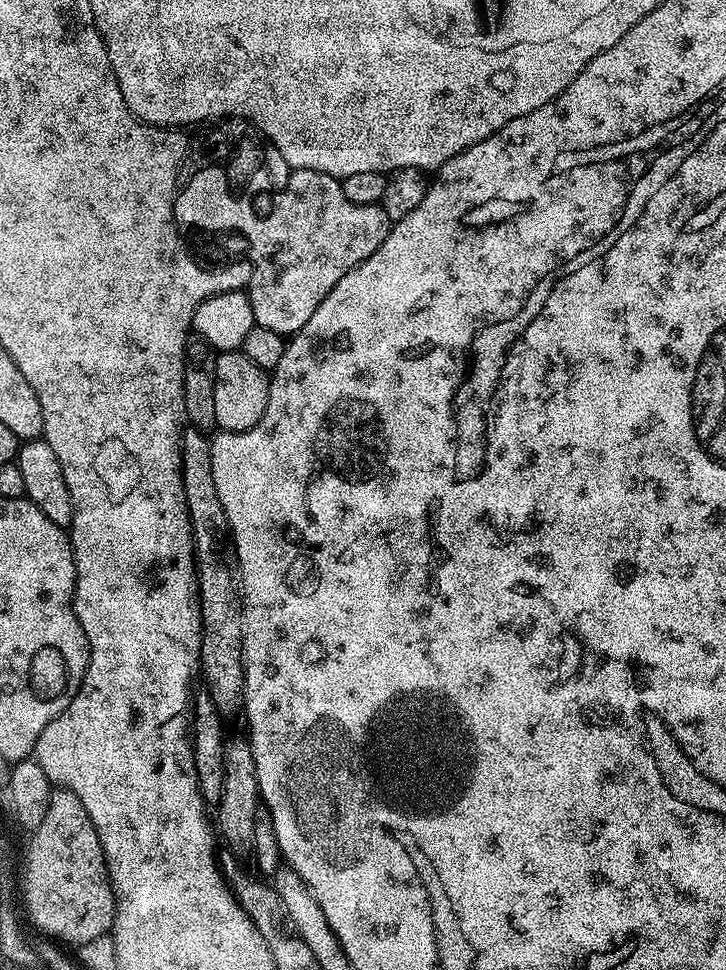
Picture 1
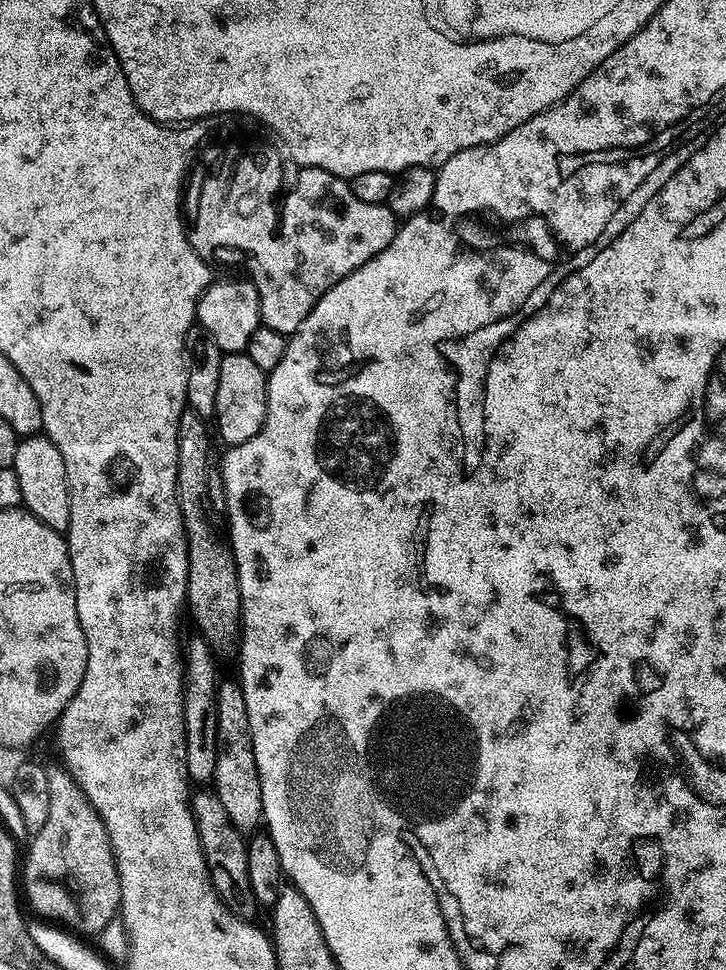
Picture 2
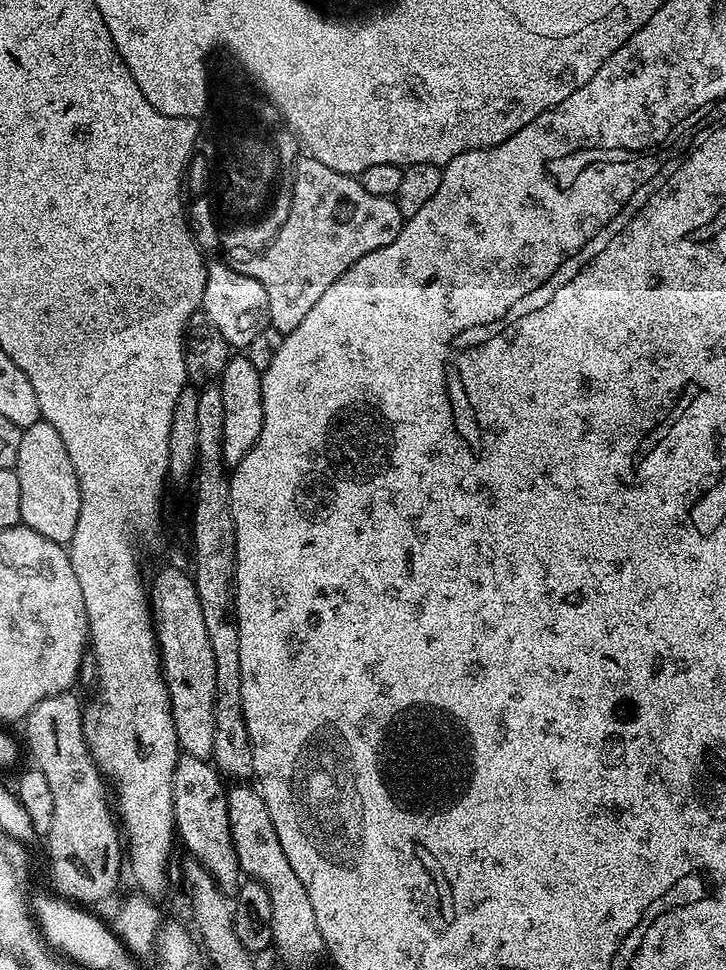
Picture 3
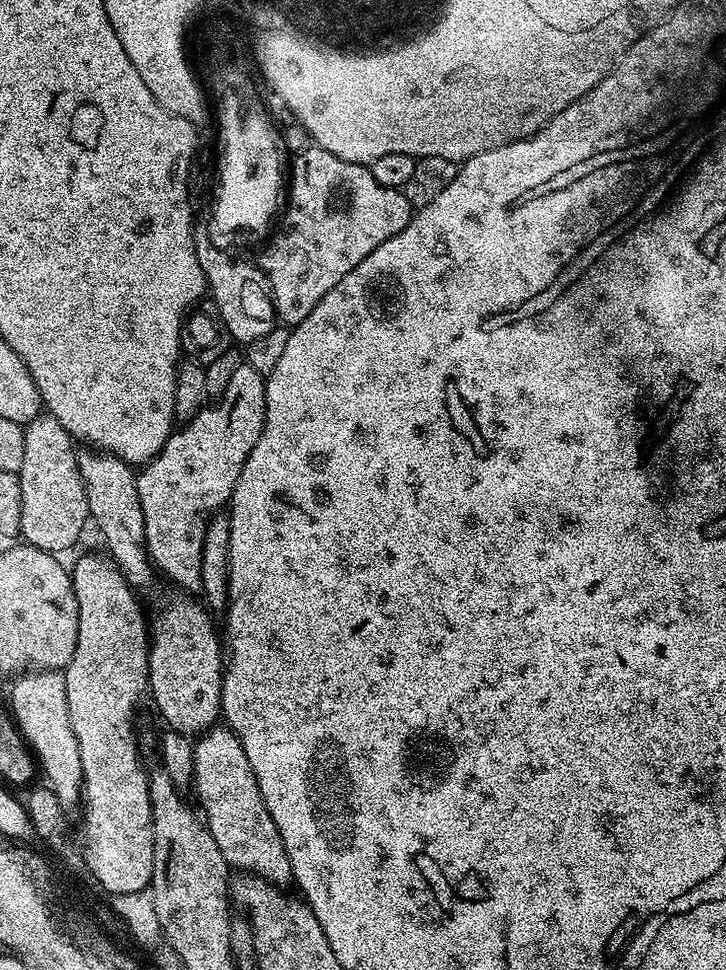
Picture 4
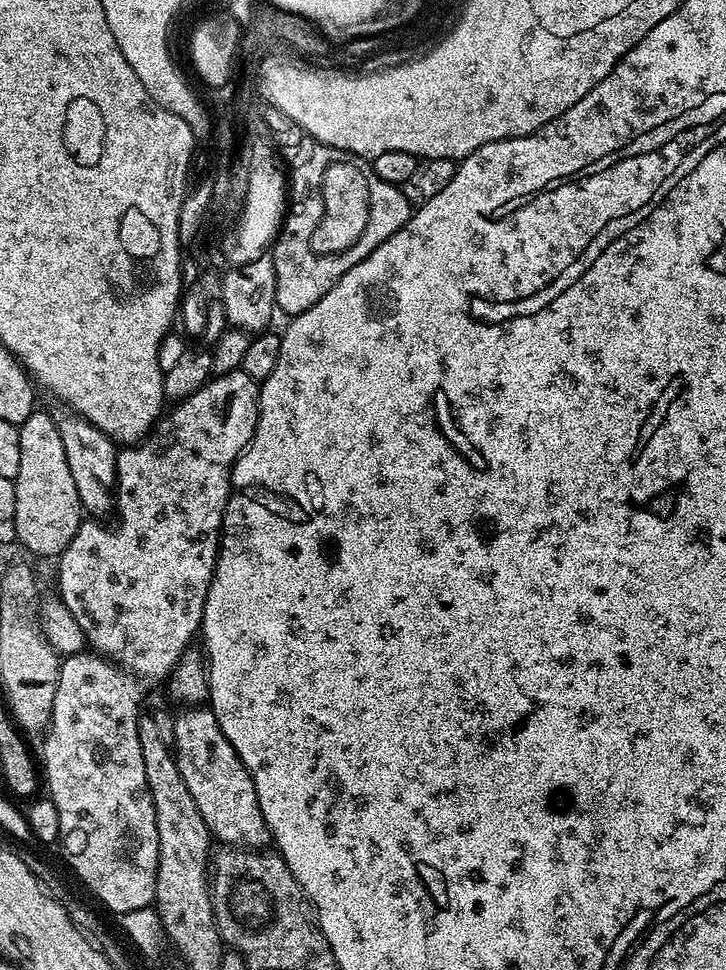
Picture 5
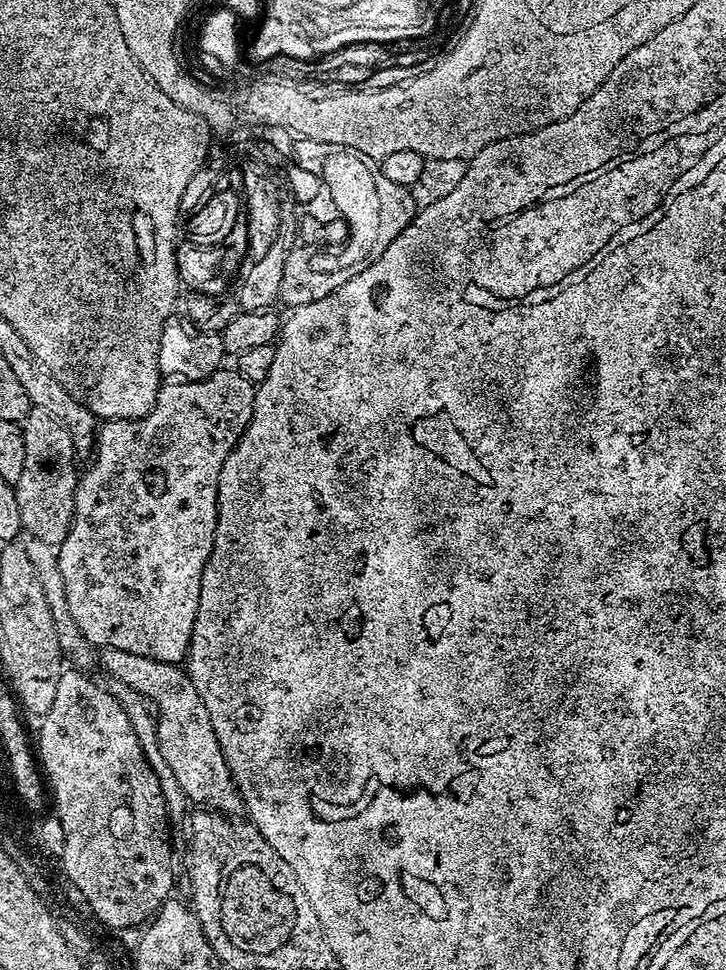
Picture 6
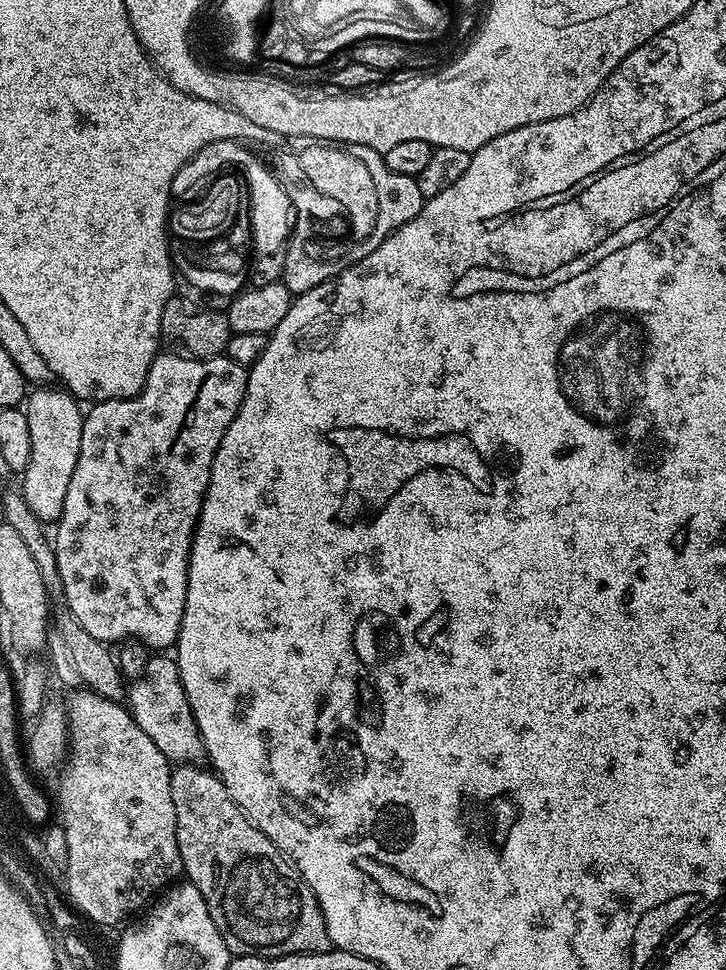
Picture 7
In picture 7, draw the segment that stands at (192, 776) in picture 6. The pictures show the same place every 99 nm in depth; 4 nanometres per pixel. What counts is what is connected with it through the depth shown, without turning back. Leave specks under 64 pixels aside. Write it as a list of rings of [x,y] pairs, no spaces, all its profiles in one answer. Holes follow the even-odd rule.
[[[152,654],[148,657],[148,665],[143,681],[154,685],[154,692],[140,689],[129,693],[126,707],[132,717],[146,730],[150,742],[162,750],[169,762],[176,764],[196,764],[205,757],[204,743],[201,740],[194,714],[190,710],[190,702],[186,698],[186,690],[180,681],[180,671],[175,659],[168,654]]]

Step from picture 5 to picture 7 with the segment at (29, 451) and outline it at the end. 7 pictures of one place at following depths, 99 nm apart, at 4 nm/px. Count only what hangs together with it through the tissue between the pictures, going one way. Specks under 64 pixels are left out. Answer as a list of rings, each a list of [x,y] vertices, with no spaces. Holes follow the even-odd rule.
[[[56,386],[33,387],[26,397],[26,411],[30,422],[30,466],[26,466],[22,473],[22,491],[26,506],[30,506],[30,510],[34,510],[34,514],[42,522],[59,520],[62,506],[66,502],[66,490],[70,487],[70,478],[74,478],[74,466],[78,462],[78,450],[82,446],[82,426],[85,418],[85,413],[82,408],[80,412],[79,407],[81,408],[81,405],[71,392]]]

